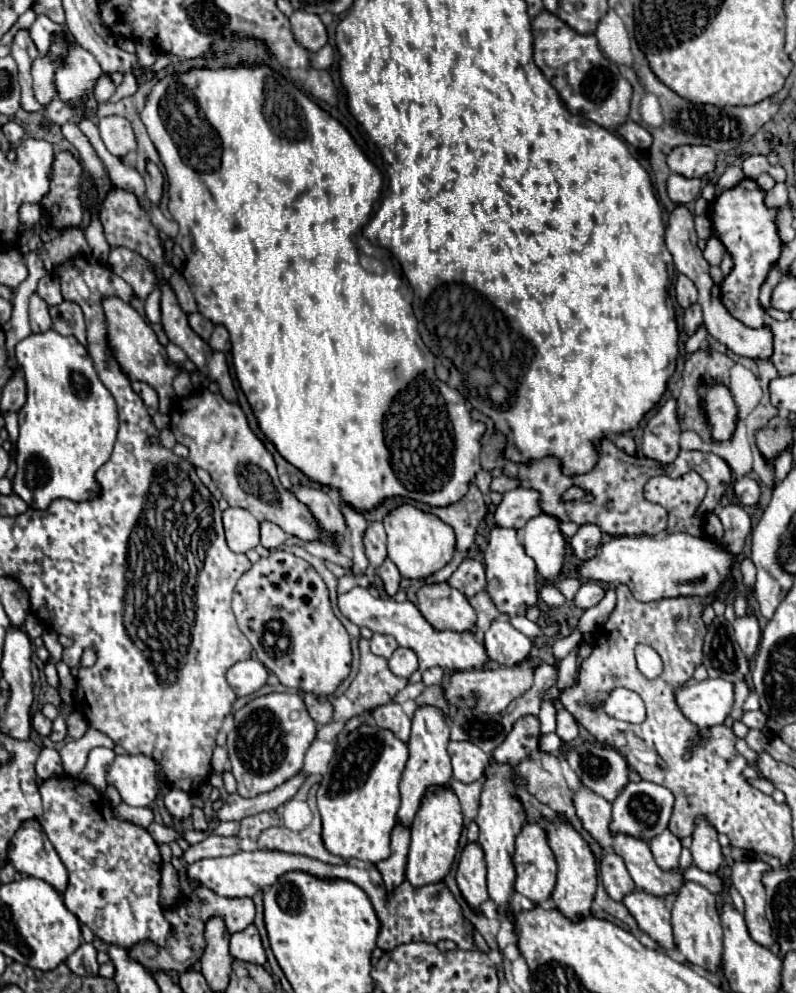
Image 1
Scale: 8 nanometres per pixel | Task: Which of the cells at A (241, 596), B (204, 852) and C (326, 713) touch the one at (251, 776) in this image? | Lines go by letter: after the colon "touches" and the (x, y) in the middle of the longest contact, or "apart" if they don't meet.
A: touches (294, 690)
B: apart
C: touches (307, 709)

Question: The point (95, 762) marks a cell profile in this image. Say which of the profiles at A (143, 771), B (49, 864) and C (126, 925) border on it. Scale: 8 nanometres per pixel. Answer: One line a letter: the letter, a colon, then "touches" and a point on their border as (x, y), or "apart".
A: touches (107, 770)
B: apart
C: touches (91, 785)

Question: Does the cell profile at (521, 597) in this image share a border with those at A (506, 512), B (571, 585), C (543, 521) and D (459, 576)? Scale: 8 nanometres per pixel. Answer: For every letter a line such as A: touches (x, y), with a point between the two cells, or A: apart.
A: touches (507, 527)
B: apart
C: touches (526, 553)
D: touches (484, 574)

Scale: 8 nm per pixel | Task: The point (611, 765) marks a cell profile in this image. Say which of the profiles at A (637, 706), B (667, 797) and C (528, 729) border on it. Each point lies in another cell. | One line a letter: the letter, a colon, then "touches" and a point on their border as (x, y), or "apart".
A: apart
B: touches (620, 791)
C: apart

